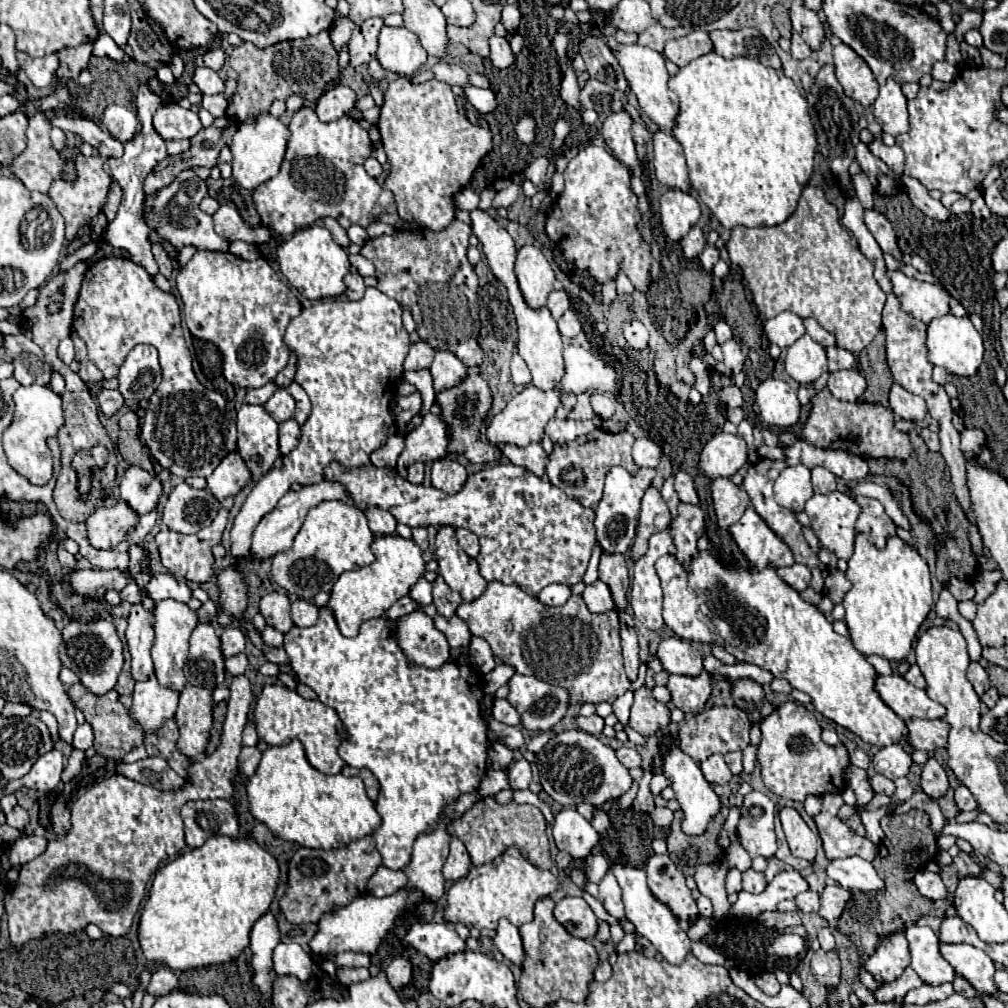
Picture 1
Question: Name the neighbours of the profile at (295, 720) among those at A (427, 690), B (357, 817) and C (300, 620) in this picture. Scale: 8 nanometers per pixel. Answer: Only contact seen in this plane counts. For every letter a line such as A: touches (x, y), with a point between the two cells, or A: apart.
A: touches (340, 725)
B: touches (305, 756)
C: apart

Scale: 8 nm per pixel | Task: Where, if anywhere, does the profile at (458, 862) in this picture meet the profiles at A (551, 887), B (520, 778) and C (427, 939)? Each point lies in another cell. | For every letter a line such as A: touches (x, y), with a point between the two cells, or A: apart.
A: touches (463, 876)
B: apart
C: apart

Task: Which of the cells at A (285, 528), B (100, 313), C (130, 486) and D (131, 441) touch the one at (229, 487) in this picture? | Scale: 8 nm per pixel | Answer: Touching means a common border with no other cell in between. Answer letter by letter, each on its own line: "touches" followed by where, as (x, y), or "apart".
A: apart
B: touches (219, 462)
C: apart
D: apart

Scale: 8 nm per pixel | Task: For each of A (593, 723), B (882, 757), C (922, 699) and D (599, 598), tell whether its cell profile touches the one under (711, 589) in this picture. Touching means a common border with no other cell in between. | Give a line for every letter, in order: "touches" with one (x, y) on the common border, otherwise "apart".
A: apart
B: touches (897, 744)
C: touches (885, 702)
D: apart

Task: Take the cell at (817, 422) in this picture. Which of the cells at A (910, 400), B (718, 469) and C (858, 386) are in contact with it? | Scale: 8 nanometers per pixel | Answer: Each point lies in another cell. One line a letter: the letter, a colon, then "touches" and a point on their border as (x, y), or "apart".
A: touches (893, 412)
B: apart
C: touches (837, 398)

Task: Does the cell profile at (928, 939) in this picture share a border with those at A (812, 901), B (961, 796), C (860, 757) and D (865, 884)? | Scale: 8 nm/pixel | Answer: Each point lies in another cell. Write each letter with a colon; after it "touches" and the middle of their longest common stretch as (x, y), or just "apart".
A: apart
B: apart
C: apart
D: apart

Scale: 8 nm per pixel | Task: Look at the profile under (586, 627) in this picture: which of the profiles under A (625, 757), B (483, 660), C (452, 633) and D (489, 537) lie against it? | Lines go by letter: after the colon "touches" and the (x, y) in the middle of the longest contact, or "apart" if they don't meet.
A: apart
B: touches (487, 643)
C: touches (465, 623)
D: touches (515, 584)

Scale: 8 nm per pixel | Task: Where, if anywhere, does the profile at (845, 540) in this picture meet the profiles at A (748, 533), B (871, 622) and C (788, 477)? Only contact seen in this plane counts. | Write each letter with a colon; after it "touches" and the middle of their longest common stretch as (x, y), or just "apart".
A: apart
B: touches (853, 547)
C: touches (807, 500)

